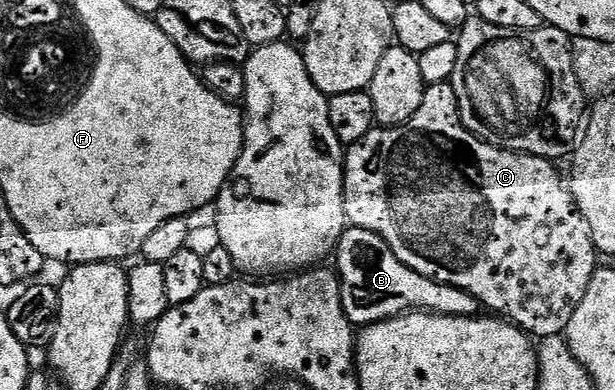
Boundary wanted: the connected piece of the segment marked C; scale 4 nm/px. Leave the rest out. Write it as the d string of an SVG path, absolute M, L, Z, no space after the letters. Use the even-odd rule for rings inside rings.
M453 83L429 85L424 94L424 102L420 102L420 110L408 118L406 124L397 124L395 128L376 126L360 142L349 145L344 152L342 170L342 193L344 194L344 214L347 221L355 228L372 230L383 242L416 274L424 274L424 278L432 278L437 284L456 286L472 298L476 298L483 309L489 310L495 317L508 320L521 328L523 332L534 338L543 336L562 336L568 322L572 322L572 314L576 314L576 306L584 302L584 294L592 282L596 269L599 267L599 253L594 246L584 218L574 207L574 195L570 193L567 181L557 172L551 161L539 156L525 156L522 152L506 152L473 136L465 126L458 113L458 103Z

